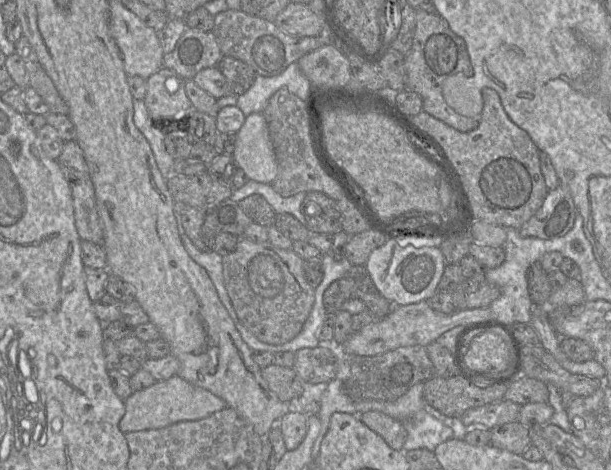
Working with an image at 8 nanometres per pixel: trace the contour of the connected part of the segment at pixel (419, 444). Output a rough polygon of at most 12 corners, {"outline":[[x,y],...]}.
{"outline":[[423,383],[395,401],[375,401],[374,411],[403,423],[404,452],[434,452],[468,430],[425,401]]}

